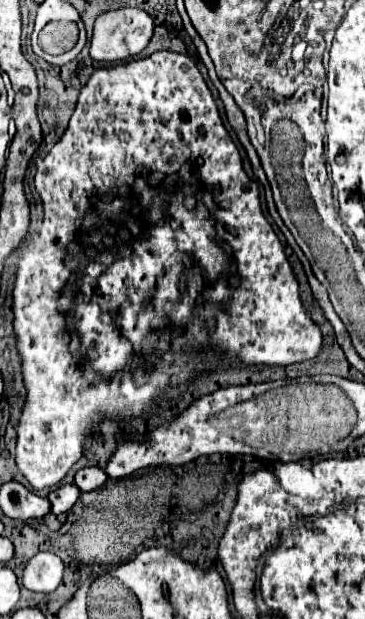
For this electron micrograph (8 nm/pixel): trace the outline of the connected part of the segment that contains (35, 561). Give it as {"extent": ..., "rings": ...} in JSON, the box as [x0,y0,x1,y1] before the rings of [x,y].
{"extent":[22,552,64,594],"rings":[[[38,552],[24,566],[22,584],[32,592],[48,594],[58,588],[58,584],[62,582],[62,574],[64,574],[64,564],[56,554]]]}

